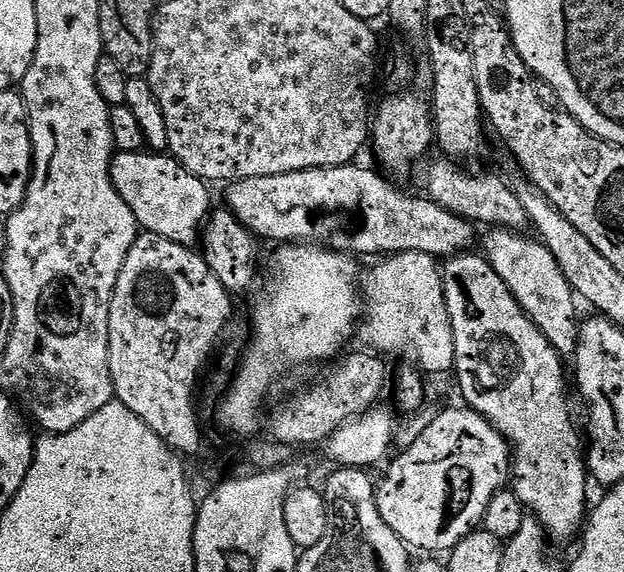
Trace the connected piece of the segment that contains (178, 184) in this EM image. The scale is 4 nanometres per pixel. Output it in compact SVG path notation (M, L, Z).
M137 151L114 154L109 165L109 176L138 224L148 234L190 246L211 211L206 180L193 175L168 154L148 154L140 155Z

